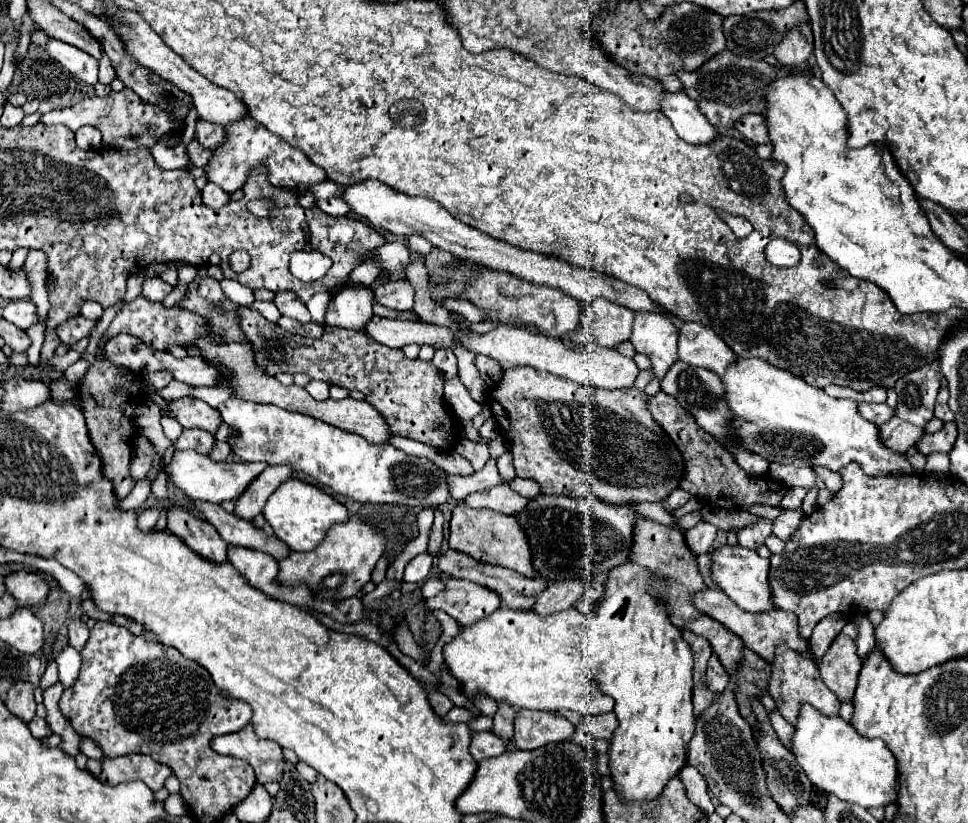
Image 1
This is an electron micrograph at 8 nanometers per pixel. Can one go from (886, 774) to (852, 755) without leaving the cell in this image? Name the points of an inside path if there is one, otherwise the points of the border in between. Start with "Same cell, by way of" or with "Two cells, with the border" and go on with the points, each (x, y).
Same cell, by way of (886, 772)

